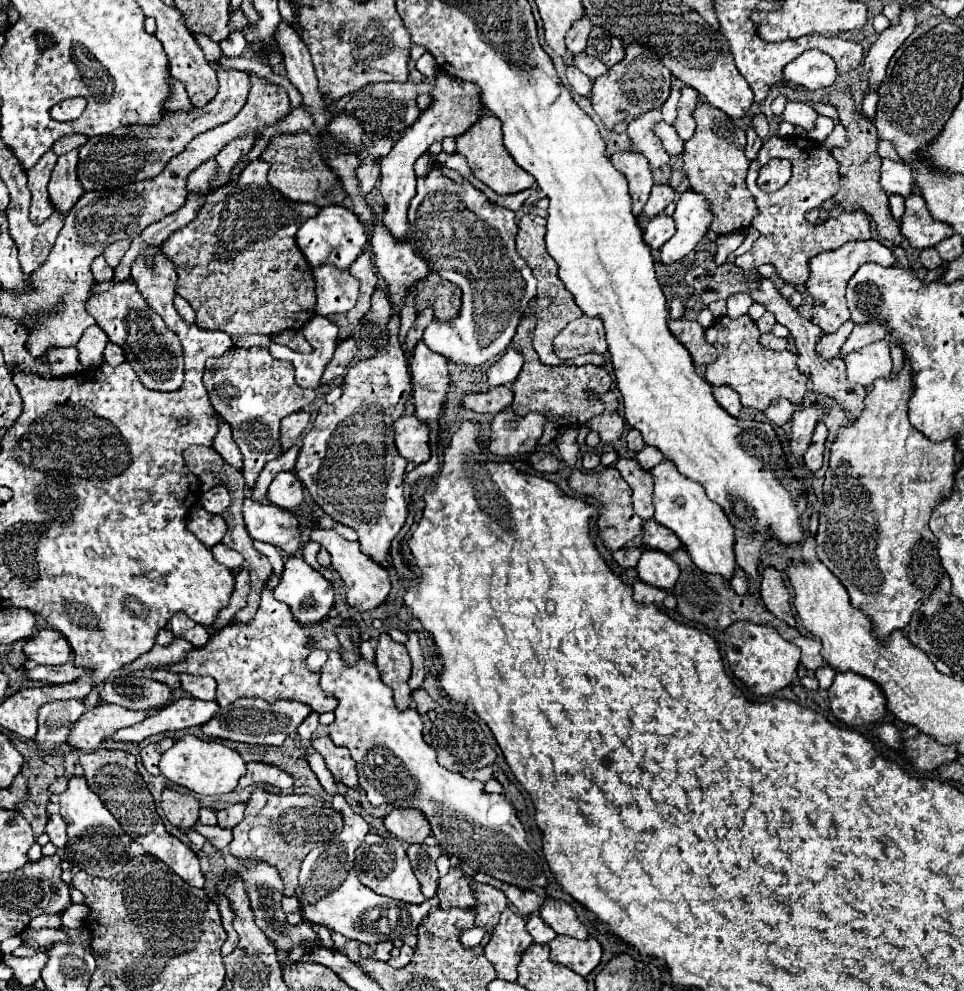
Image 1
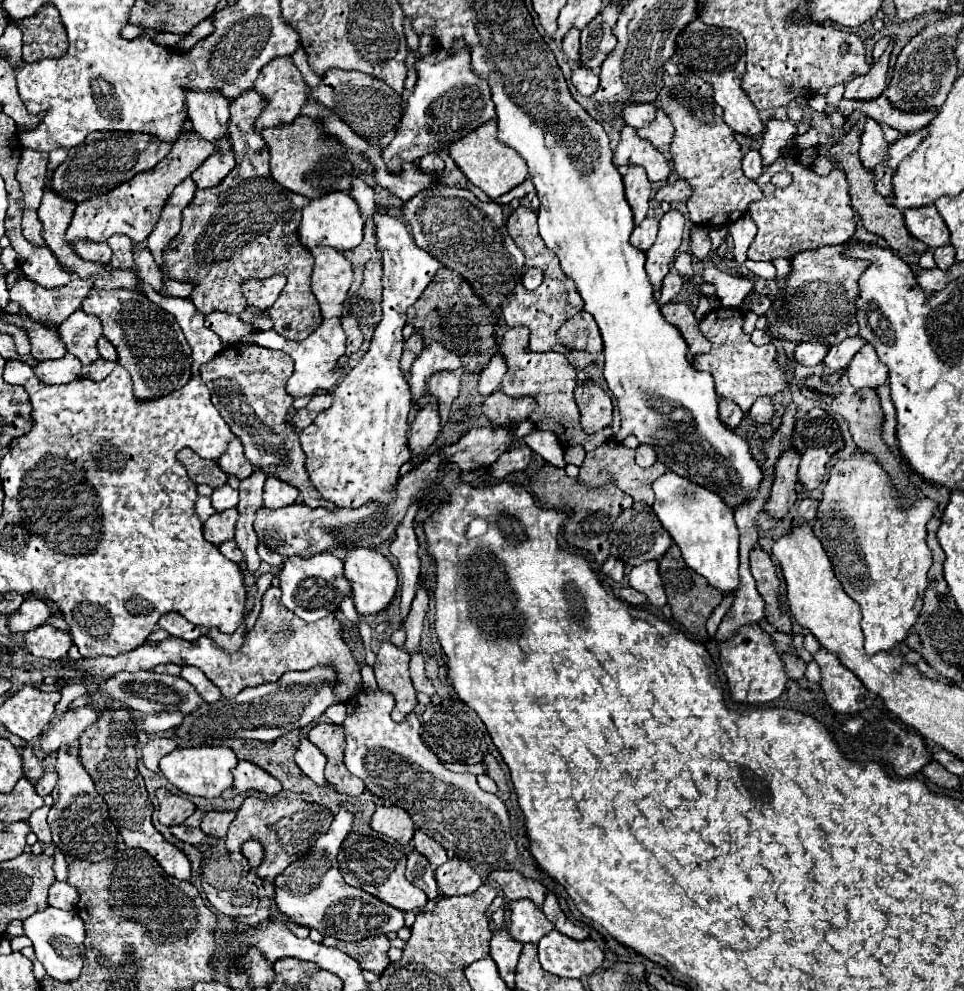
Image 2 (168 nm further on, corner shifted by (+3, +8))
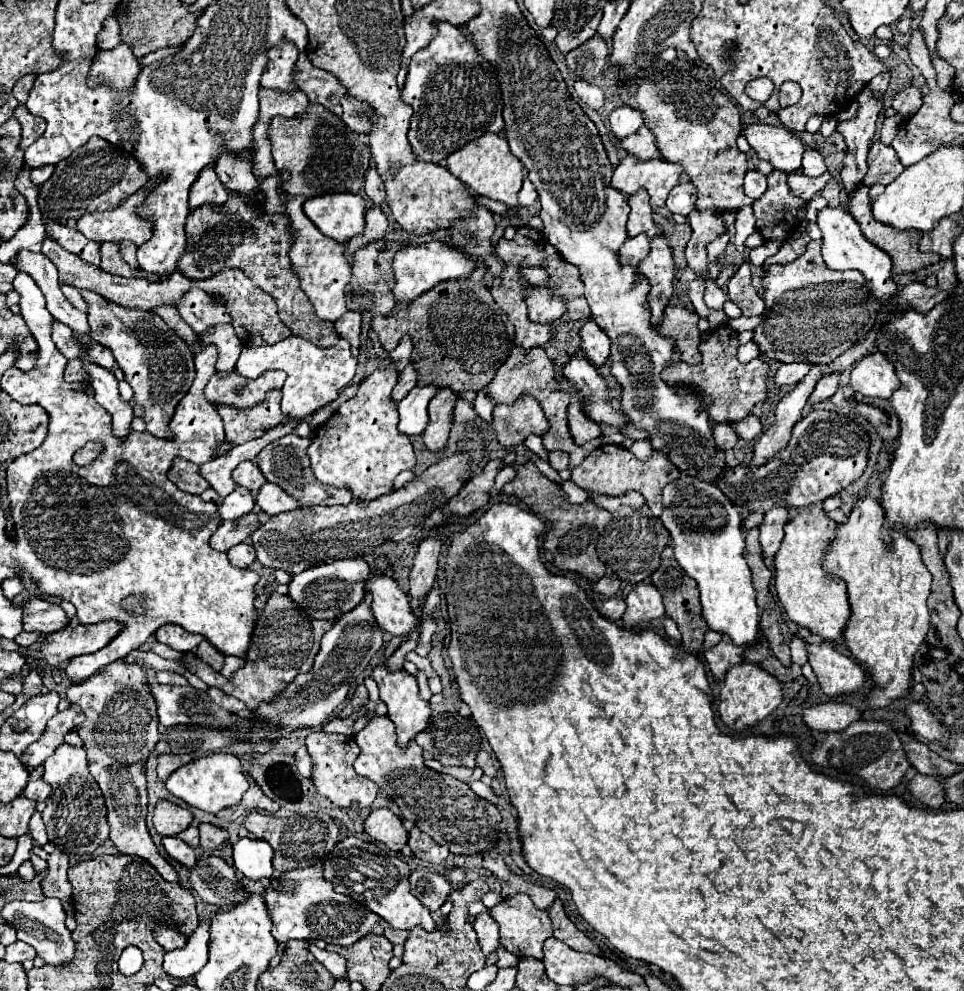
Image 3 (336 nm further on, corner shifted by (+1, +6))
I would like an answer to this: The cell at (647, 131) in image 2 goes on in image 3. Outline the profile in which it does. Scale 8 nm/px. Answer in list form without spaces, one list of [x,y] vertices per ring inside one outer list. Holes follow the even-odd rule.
[[[642,127],[642,129],[638,129],[636,133],[632,133],[630,137],[622,139],[622,141],[618,143],[618,147],[624,149],[628,155],[634,155],[634,157],[638,157],[638,159],[642,159],[642,161],[652,159],[654,153],[656,153],[654,139],[652,139],[652,135],[650,135],[650,129],[646,129],[646,127]]]

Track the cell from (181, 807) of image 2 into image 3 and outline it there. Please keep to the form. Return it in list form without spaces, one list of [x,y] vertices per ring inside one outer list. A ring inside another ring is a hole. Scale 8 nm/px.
[[[158,801],[152,817],[154,829],[162,837],[174,837],[192,823],[192,813],[170,801]]]

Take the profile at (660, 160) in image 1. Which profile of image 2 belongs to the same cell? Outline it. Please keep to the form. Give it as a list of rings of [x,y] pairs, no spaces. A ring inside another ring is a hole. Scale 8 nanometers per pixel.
[[[626,125],[620,133],[620,143],[614,153],[614,165],[642,165],[650,181],[654,183],[670,177],[670,167],[664,153],[658,151],[648,139],[642,139],[630,125]]]

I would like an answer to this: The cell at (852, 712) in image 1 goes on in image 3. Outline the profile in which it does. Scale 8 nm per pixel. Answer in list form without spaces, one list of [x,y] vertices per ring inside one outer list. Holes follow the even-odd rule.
[[[824,641],[822,645],[806,645],[806,653],[826,695],[834,697],[840,693],[852,693],[866,683],[864,669],[852,661],[852,657],[840,653],[834,643]]]

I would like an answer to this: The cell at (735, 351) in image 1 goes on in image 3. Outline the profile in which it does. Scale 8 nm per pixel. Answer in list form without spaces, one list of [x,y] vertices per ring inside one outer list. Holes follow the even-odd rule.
[[[718,327],[704,343],[700,343],[702,361],[698,365],[688,365],[676,361],[662,369],[662,381],[670,387],[690,387],[694,393],[706,397],[712,405],[708,407],[708,419],[712,423],[736,423],[748,417],[750,409],[756,403],[762,403],[766,397],[766,381],[768,381],[768,365],[762,359],[754,359],[750,363],[740,363],[736,357],[738,337],[728,327]]]

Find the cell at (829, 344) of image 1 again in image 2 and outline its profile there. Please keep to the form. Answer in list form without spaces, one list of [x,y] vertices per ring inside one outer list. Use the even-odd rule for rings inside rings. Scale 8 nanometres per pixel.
[[[816,341],[816,343],[800,343],[794,349],[794,357],[796,357],[796,361],[800,361],[806,367],[814,367],[814,365],[818,365],[818,363],[824,361],[828,349],[830,349],[830,345],[826,345],[822,341]]]

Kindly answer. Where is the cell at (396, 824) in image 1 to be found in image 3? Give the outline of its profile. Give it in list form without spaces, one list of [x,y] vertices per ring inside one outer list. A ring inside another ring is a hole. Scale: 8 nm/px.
[[[374,809],[364,821],[364,831],[392,851],[400,851],[408,843],[408,831],[390,809]]]

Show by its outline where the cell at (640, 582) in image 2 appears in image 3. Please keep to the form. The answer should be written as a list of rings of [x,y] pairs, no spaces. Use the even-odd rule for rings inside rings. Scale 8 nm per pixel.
[[[638,583],[626,597],[626,611],[622,621],[626,627],[638,627],[640,623],[658,619],[664,615],[662,597],[650,583]]]

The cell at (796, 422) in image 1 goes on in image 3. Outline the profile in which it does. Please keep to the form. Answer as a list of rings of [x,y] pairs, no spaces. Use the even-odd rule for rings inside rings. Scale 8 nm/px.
[[[772,507],[770,511],[764,513],[764,523],[760,525],[760,547],[762,547],[762,557],[766,561],[772,559],[780,549],[786,521],[788,521],[786,507]]]

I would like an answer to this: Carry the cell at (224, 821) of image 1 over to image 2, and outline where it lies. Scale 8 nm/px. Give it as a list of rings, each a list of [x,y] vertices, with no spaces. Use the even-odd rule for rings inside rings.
[[[208,811],[202,819],[200,829],[210,837],[224,837],[228,831],[228,825],[232,823],[236,811]]]

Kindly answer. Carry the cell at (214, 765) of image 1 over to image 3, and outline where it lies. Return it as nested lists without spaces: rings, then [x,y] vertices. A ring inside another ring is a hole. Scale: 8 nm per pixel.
[[[216,753],[216,755],[210,755],[210,757],[200,757],[194,763],[188,763],[186,767],[180,767],[178,771],[174,771],[166,779],[166,789],[174,797],[186,801],[190,807],[210,811],[210,813],[218,813],[220,809],[234,807],[242,801],[242,795],[248,789],[248,781],[242,773],[240,761],[234,755]]]

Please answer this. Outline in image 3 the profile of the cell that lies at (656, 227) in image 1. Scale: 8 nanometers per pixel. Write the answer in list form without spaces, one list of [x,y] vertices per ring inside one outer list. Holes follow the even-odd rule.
[[[638,235],[638,237],[632,237],[628,239],[620,251],[618,251],[618,261],[622,265],[632,265],[636,267],[650,251],[650,241],[646,239],[646,235]]]

